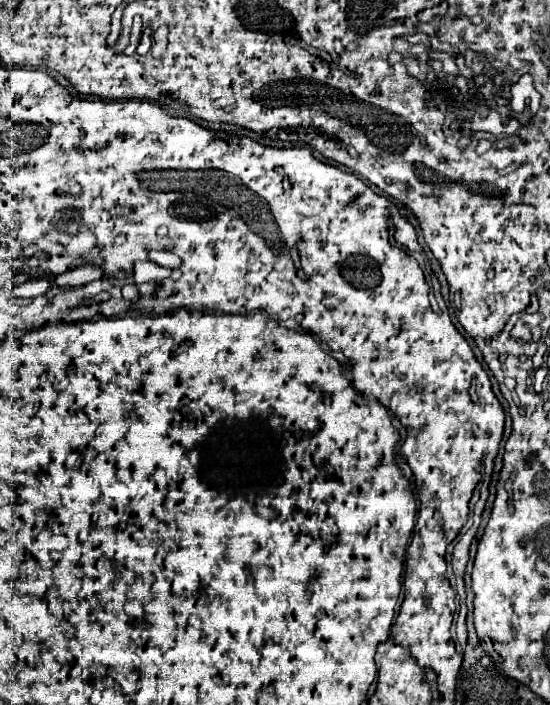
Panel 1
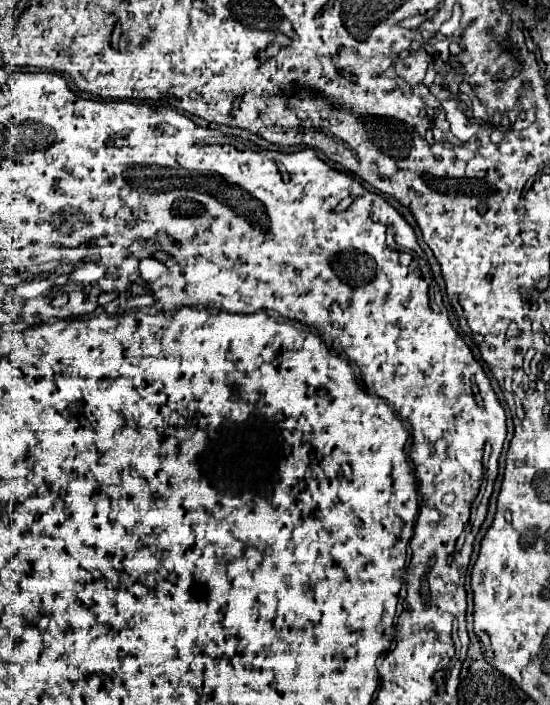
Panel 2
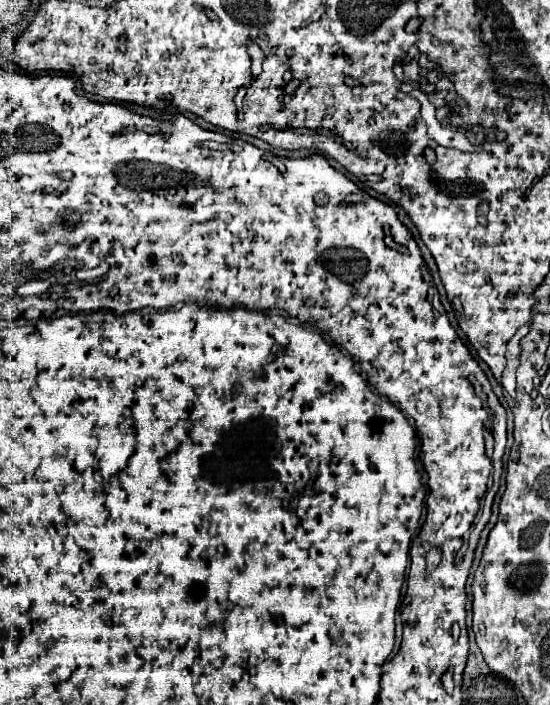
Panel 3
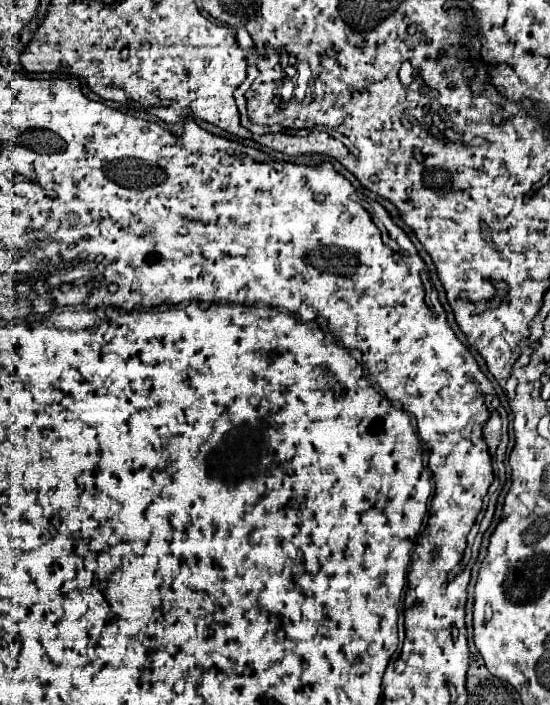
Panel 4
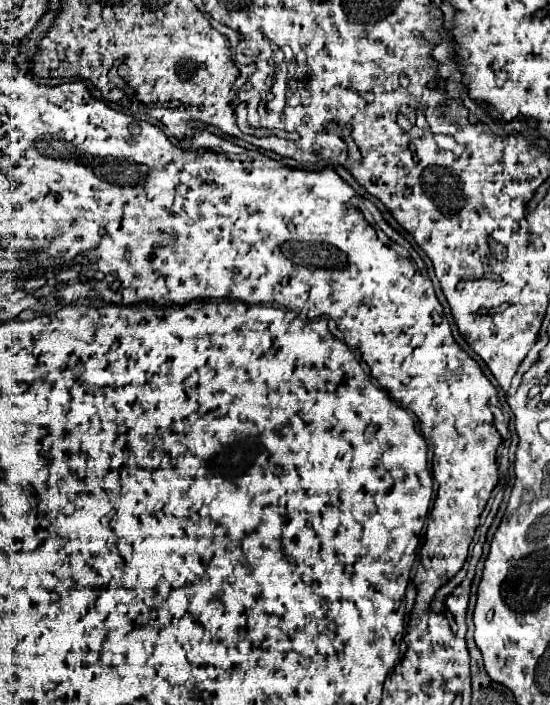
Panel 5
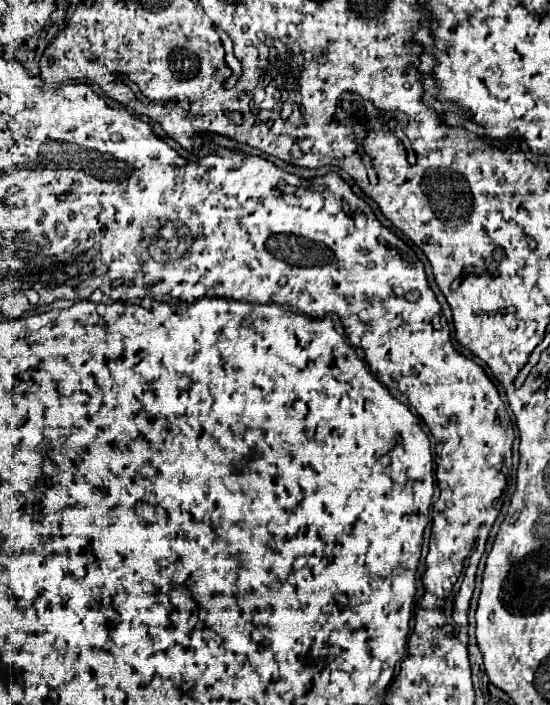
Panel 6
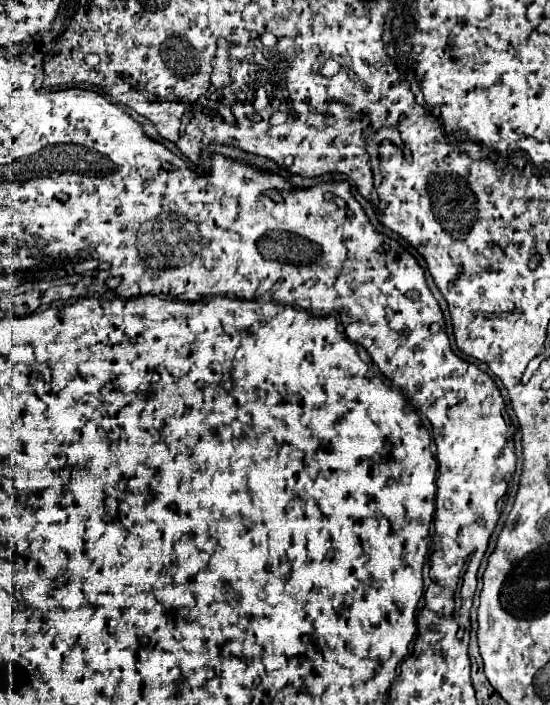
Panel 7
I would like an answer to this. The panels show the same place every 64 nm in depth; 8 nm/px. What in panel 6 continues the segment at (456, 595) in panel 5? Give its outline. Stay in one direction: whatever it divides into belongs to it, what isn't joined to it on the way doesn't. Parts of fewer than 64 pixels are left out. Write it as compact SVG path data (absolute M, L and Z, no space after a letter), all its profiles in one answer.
M464 580L462 584L464 588L458 592L454 604L456 604L456 612L464 612L464 624L468 624L468 606L470 606L470 596L472 596L472 590L474 590L474 580Z

